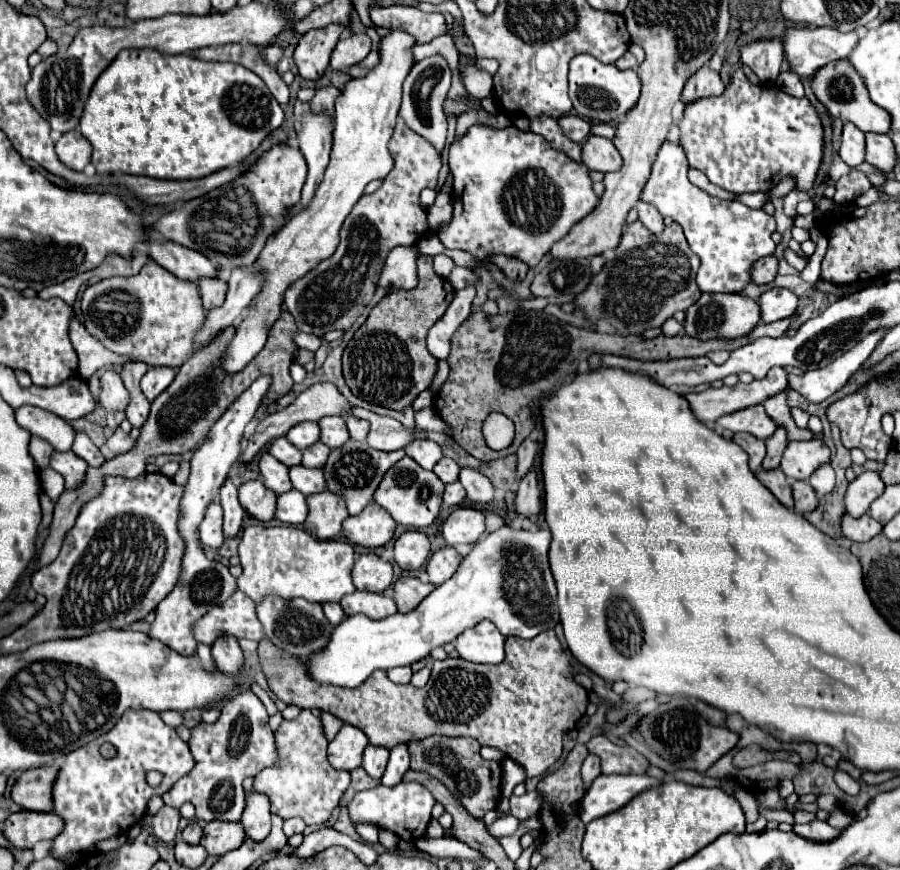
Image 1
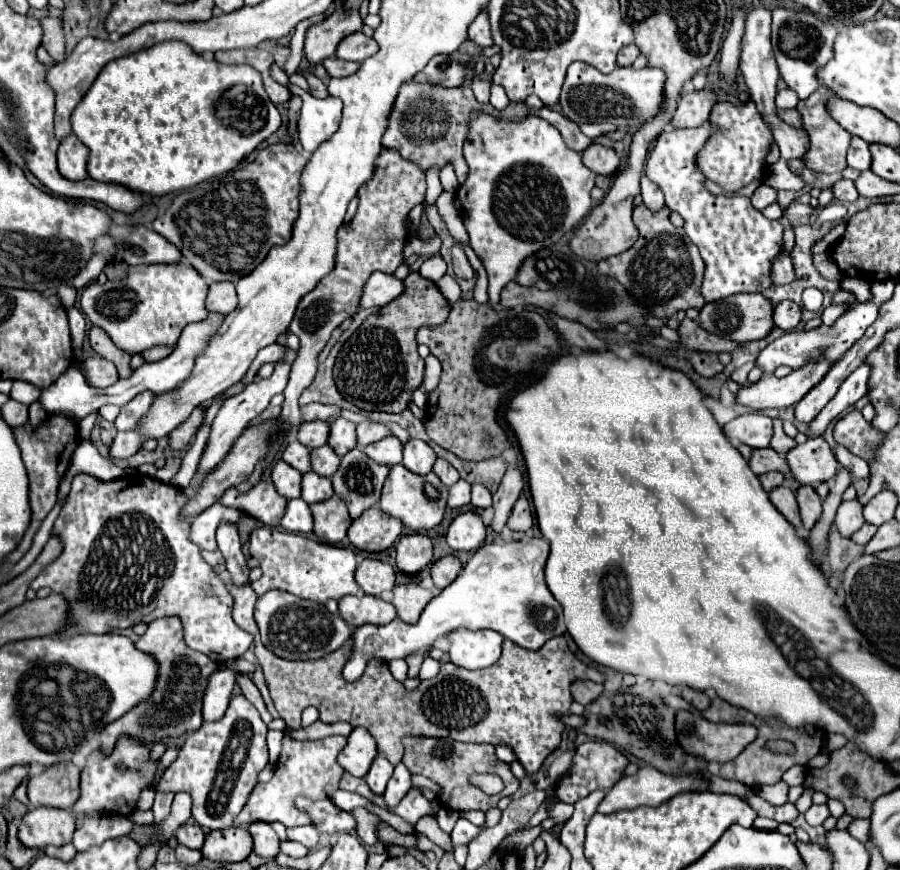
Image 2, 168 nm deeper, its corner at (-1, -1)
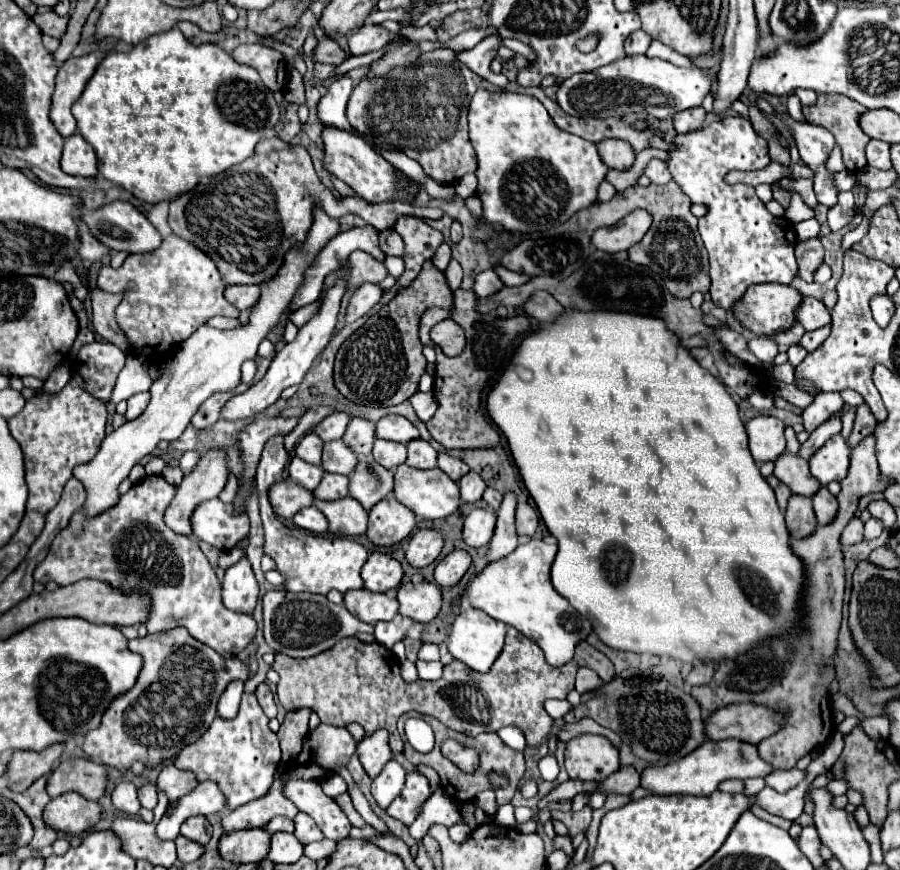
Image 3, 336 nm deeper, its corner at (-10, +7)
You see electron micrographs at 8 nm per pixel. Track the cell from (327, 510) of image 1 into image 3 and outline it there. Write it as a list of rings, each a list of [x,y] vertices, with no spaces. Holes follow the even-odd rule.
[[[347,496],[341,500],[325,502],[325,500],[315,500],[313,502],[329,522],[329,532],[335,536],[357,536],[365,534],[367,522],[369,522],[369,512],[361,508],[361,504]]]

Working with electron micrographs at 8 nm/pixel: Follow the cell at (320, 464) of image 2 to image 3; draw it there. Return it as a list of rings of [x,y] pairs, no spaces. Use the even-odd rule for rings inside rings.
[[[335,440],[325,444],[323,448],[323,468],[331,474],[349,476],[359,464],[359,456],[343,444],[343,440]]]

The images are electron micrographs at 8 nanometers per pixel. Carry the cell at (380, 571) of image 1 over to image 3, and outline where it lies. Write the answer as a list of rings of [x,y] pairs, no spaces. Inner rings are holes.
[[[373,552],[365,566],[361,568],[361,578],[365,582],[365,588],[371,592],[387,592],[391,588],[397,588],[403,578],[401,564],[381,552]]]

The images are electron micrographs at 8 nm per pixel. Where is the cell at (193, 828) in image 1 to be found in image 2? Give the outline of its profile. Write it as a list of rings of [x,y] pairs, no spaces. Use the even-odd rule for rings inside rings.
[[[182,824],[176,832],[176,838],[180,844],[188,846],[188,848],[196,848],[200,850],[202,844],[204,844],[204,838],[206,834],[202,832],[202,828],[198,824]]]

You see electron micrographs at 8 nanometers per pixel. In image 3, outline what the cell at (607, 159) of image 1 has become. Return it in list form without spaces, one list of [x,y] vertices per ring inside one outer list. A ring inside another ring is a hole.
[[[605,140],[597,144],[601,158],[609,168],[615,170],[629,170],[635,162],[635,152],[629,142],[625,140]]]

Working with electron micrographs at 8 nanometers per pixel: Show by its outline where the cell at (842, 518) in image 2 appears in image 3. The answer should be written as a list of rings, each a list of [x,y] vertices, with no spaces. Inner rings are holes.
[[[853,518],[841,534],[841,546],[847,548],[853,544],[859,544],[861,540],[863,540],[863,522],[859,518]]]

